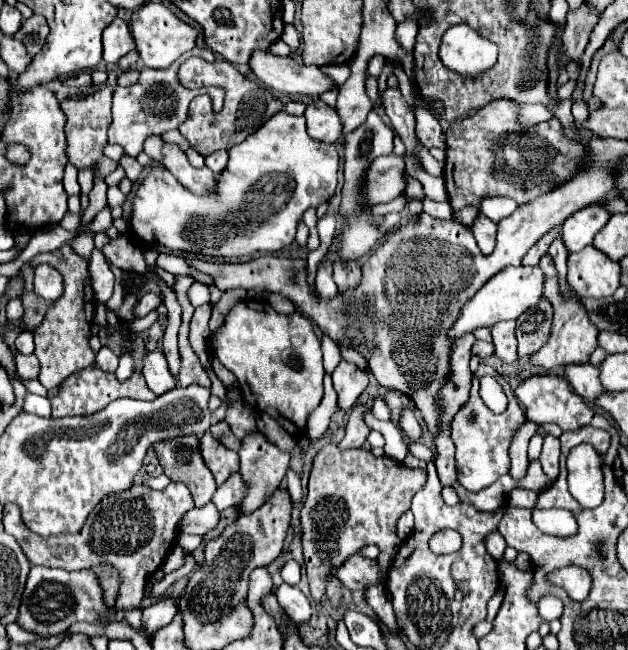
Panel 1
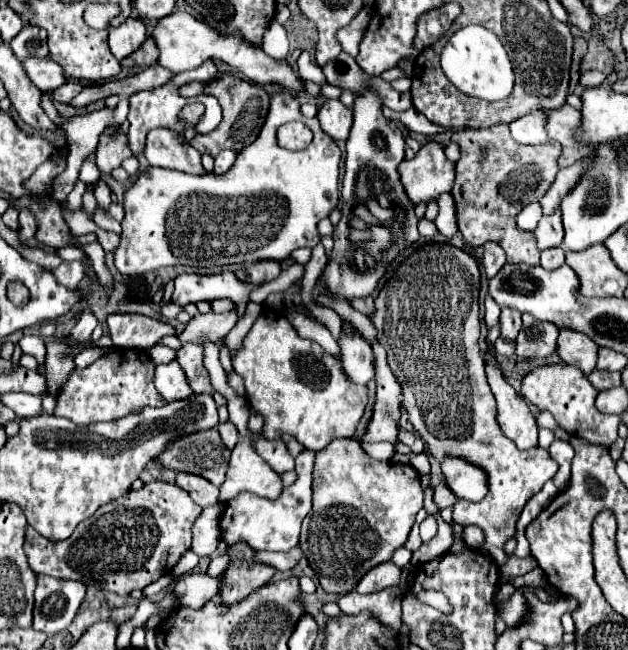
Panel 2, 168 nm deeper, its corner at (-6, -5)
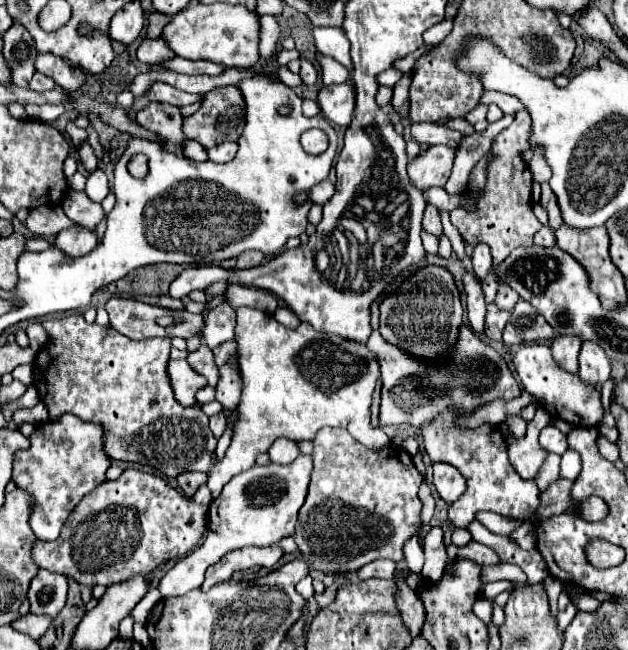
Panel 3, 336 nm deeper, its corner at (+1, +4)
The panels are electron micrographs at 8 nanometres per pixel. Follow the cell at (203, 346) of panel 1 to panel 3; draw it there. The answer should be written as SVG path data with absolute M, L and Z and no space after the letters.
M278 438L278 440L274 440L274 444L268 448L268 454L270 454L270 460L272 460L272 462L292 462L300 452L298 452L298 446L296 446L294 440Z

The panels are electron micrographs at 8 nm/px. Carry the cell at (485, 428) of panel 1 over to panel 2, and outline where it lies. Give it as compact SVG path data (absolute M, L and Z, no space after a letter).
M445 457L441 461L441 469L445 483L453 489L457 499L481 501L487 495L487 475L479 467L457 457Z

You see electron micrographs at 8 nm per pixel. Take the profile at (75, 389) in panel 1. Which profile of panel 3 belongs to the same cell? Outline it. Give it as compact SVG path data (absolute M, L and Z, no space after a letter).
M78 312L64 318L42 320L42 326L50 340L34 360L34 386L38 388L40 400L46 404L50 418L70 412L84 422L102 424L106 428L106 454L112 456L112 460L148 464L170 478L176 478L188 470L208 472L208 468L214 464L218 440L210 432L208 416L200 408L178 404L170 392L170 382L166 380L166 360L172 346L170 338L130 340L114 332L114 328L88 324Z

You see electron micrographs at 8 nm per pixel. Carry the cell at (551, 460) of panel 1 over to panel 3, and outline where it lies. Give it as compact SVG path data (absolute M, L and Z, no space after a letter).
M546 426L540 432L540 446L554 454L564 454L568 450L566 436L556 426Z

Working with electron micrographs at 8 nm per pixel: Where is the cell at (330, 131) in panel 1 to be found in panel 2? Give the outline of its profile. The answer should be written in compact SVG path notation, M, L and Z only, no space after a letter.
M327 99L319 113L317 119L321 123L321 129L331 135L335 141L345 141L351 131L353 123L353 109L345 107L339 99Z

